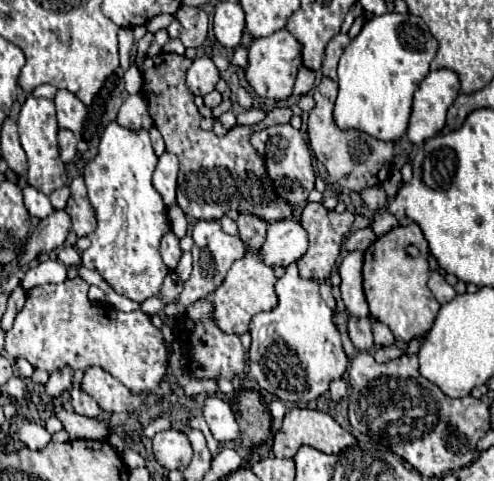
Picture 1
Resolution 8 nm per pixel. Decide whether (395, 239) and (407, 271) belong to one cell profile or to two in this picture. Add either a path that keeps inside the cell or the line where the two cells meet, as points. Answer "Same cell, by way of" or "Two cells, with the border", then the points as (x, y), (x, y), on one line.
Same cell, by way of (390, 256)

